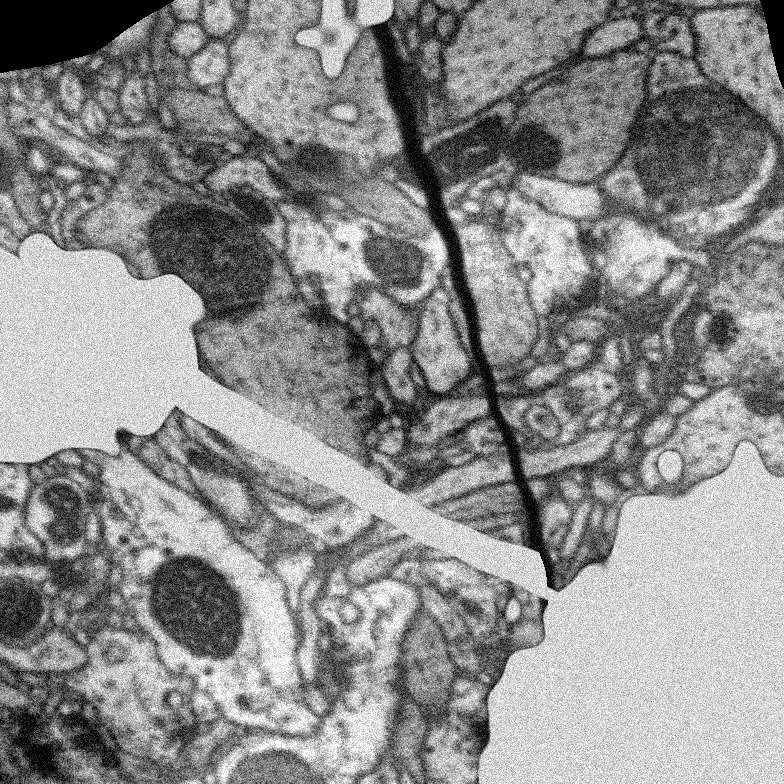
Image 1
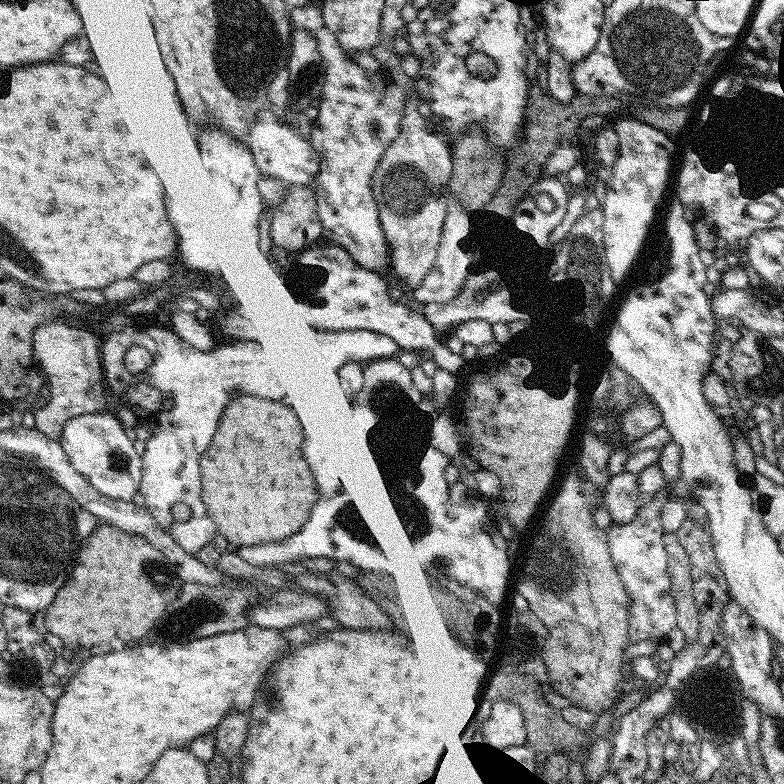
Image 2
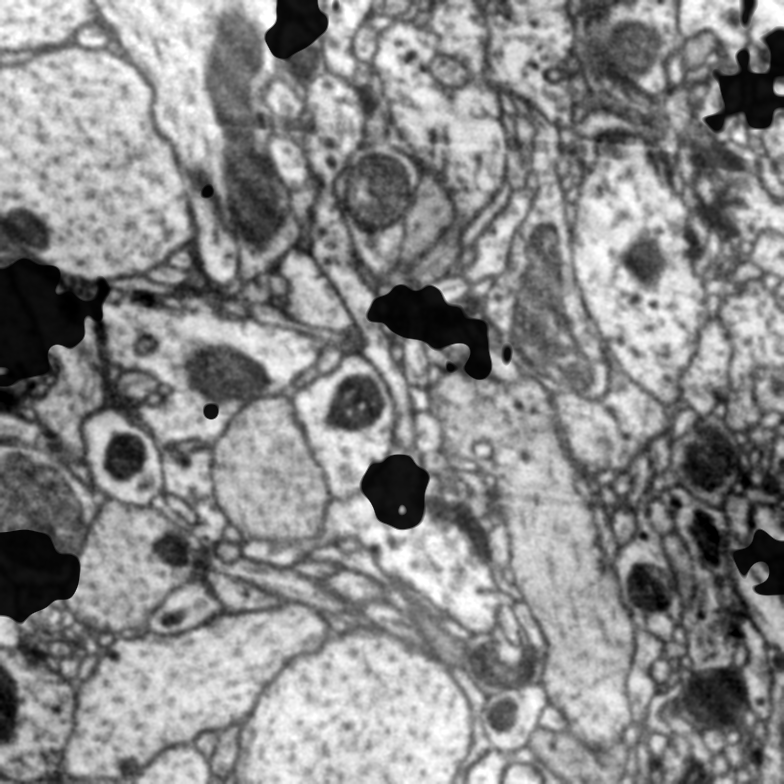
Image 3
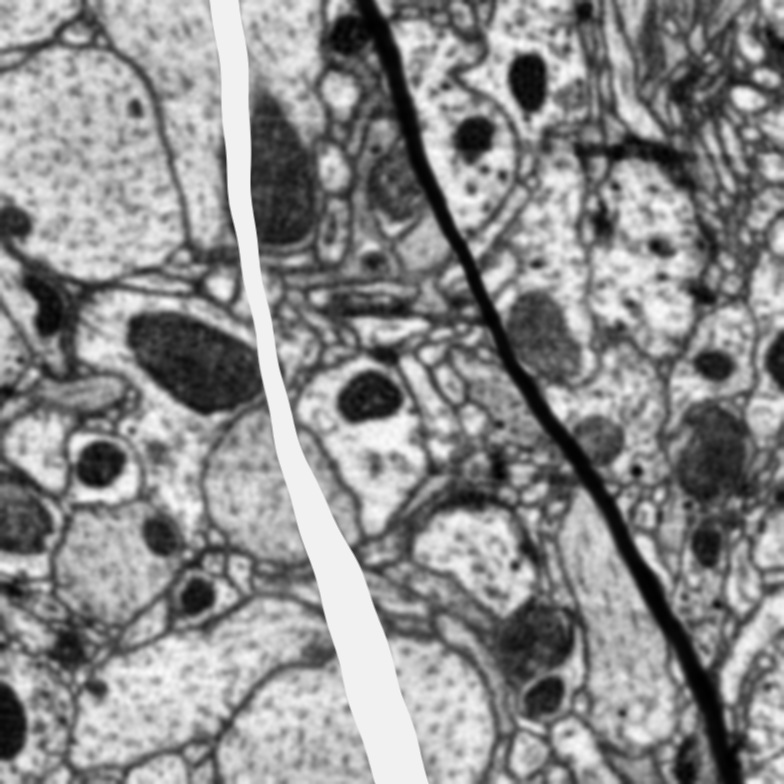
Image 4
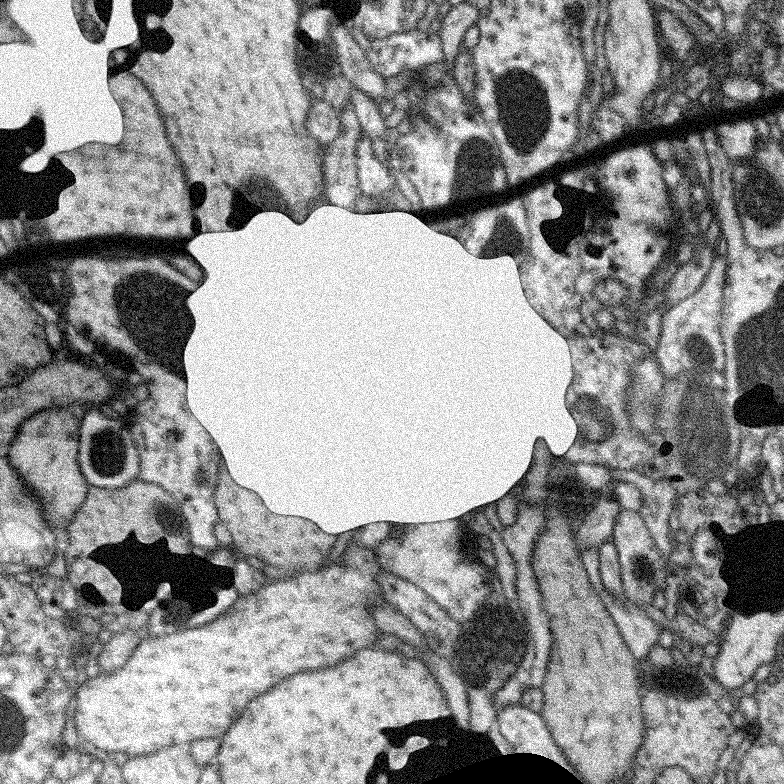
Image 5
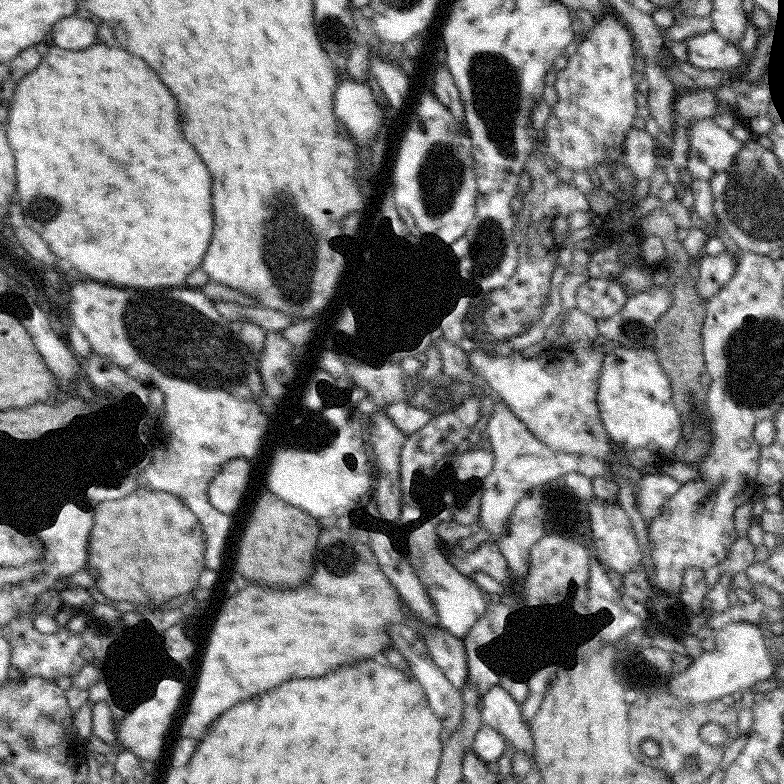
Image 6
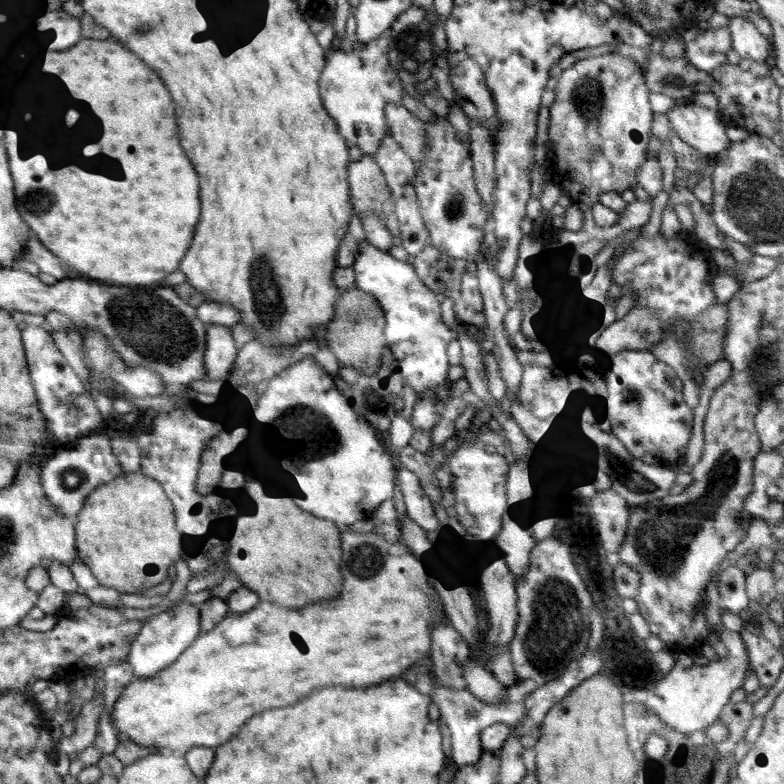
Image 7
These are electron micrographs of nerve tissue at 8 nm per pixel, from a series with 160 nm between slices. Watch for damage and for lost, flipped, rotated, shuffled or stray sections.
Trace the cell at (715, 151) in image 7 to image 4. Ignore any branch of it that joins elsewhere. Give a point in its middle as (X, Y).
(770, 165)

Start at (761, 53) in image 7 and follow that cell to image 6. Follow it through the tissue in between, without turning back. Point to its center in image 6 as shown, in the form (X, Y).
(731, 19)

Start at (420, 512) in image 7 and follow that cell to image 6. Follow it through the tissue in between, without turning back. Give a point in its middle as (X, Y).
(456, 599)

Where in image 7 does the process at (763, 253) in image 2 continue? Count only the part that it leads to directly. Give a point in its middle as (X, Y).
(757, 201)

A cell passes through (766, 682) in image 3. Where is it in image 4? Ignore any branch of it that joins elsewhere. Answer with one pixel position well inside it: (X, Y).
(744, 590)

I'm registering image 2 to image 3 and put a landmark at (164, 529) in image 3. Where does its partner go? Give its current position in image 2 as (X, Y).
(152, 541)

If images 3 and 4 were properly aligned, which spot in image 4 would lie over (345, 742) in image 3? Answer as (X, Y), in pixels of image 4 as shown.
(326, 745)

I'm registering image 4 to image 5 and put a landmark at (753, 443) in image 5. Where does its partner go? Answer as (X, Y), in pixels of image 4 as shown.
(761, 451)

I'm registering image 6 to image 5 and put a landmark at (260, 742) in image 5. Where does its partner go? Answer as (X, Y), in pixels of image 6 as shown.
(247, 743)

